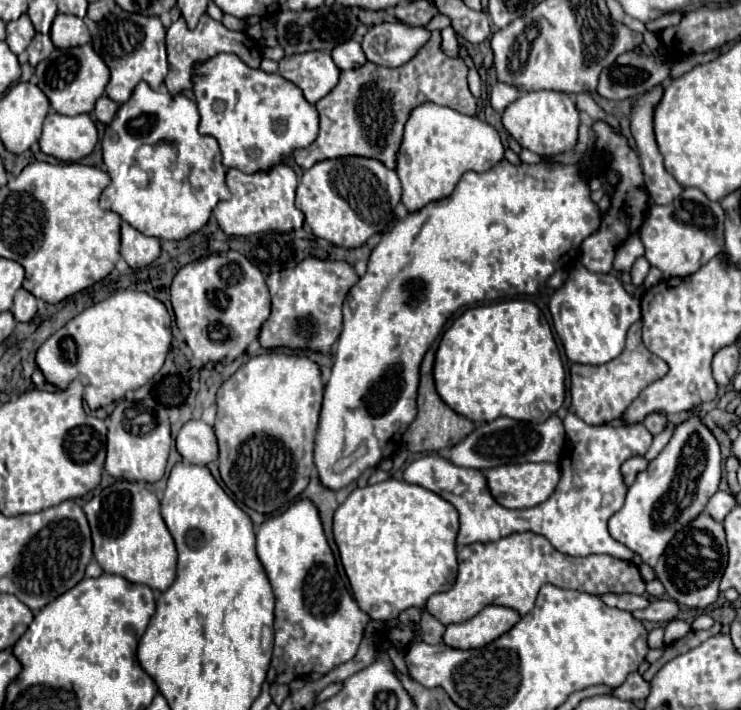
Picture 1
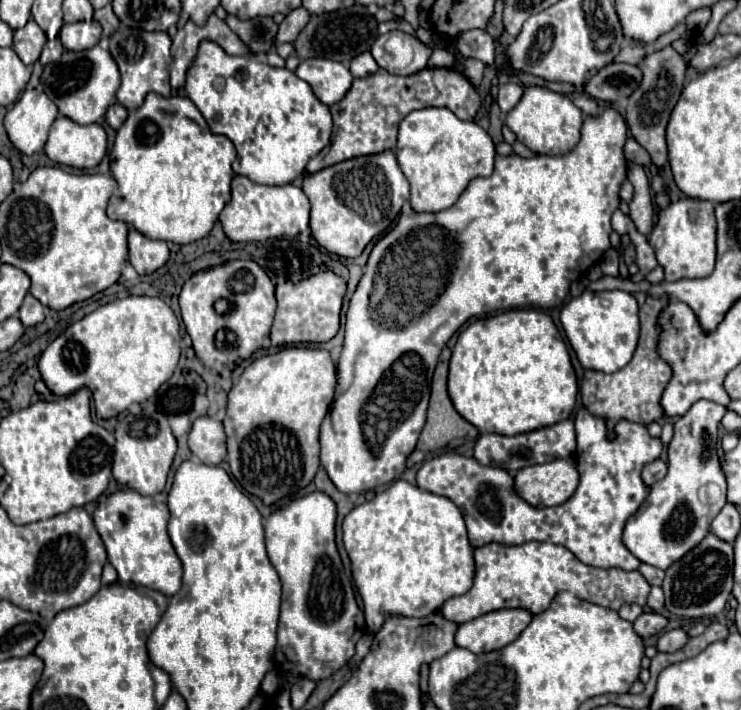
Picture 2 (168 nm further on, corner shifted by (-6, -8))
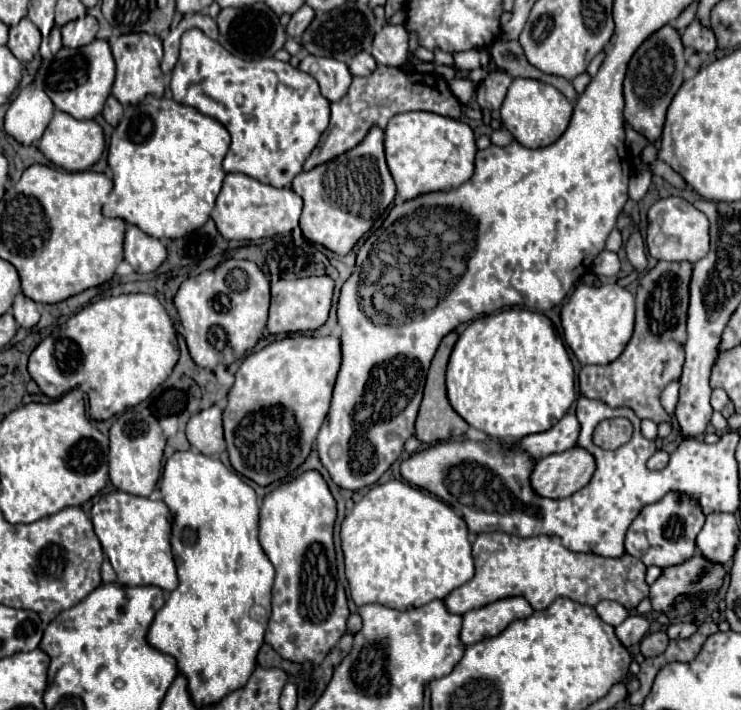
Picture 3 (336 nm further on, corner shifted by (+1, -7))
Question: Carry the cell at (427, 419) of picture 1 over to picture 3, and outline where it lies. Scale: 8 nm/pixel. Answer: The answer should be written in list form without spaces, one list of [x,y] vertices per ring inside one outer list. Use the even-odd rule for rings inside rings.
[[[449,333],[443,337],[435,357],[433,357],[433,363],[431,363],[431,369],[429,369],[429,375],[427,375],[427,383],[425,383],[425,393],[423,393],[423,401],[421,401],[421,409],[419,409],[419,417],[417,417],[417,423],[415,423],[415,437],[421,441],[421,443],[427,443],[427,445],[433,445],[433,443],[439,443],[439,441],[453,441],[453,439],[461,439],[469,425],[465,419],[461,419],[453,407],[449,405],[447,401],[447,393],[445,393],[445,369],[447,369],[447,361],[449,361],[449,355],[451,355],[451,349],[457,341],[457,335],[455,333]]]

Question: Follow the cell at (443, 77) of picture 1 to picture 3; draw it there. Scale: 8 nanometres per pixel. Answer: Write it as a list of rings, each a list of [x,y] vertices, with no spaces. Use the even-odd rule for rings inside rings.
[[[377,65],[377,69],[369,77],[353,77],[353,83],[347,91],[347,95],[335,103],[331,103],[331,121],[329,121],[329,135],[325,141],[321,141],[313,153],[307,157],[303,169],[309,171],[321,163],[327,163],[345,151],[357,147],[365,135],[369,133],[371,127],[379,127],[385,131],[387,121],[397,115],[397,113],[407,113],[407,111],[431,111],[439,113],[445,117],[457,119],[461,115],[461,103],[459,99],[451,93],[447,81],[437,75],[437,73],[417,73],[417,71],[407,71],[399,67],[385,67]],[[413,77],[425,77],[425,83],[415,81]]]

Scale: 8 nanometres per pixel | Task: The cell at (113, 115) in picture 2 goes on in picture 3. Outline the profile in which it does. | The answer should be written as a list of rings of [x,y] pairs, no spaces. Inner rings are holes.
[[[109,97],[107,103],[105,103],[105,107],[103,107],[103,117],[105,117],[105,121],[107,121],[111,127],[115,127],[115,125],[119,123],[121,115],[123,115],[123,105],[121,105],[115,97]]]

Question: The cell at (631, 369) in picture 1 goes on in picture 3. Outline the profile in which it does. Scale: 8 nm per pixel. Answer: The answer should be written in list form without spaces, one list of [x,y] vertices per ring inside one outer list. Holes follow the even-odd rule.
[[[659,261],[651,271],[647,271],[637,287],[637,315],[635,315],[635,331],[631,341],[627,343],[625,351],[619,359],[615,359],[609,365],[585,365],[579,371],[579,391],[587,399],[603,401],[609,407],[629,407],[635,411],[639,419],[651,419],[655,423],[669,421],[671,415],[665,417],[665,409],[659,403],[659,395],[665,389],[667,383],[679,379],[679,373],[683,369],[685,353],[685,321],[687,321],[687,285],[691,279],[691,265],[683,263],[667,263]]]

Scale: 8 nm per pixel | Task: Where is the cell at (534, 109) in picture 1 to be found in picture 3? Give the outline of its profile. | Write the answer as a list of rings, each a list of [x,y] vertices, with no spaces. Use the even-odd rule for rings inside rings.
[[[513,79],[507,97],[501,105],[501,121],[503,127],[529,149],[539,149],[555,143],[567,129],[573,113],[573,103],[565,99],[561,91],[553,85],[535,81],[535,79]]]

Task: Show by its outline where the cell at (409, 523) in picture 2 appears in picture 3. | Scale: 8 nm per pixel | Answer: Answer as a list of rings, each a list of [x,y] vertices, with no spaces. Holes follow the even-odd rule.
[[[395,479],[371,487],[369,493],[359,503],[355,503],[353,511],[341,523],[341,547],[343,547],[343,553],[345,553],[345,573],[347,573],[351,597],[353,597],[357,607],[367,605],[367,603],[381,603],[381,605],[387,605],[387,607],[397,609],[397,611],[405,611],[405,609],[411,609],[411,607],[421,607],[425,603],[431,603],[433,599],[445,599],[453,589],[465,585],[475,573],[473,571],[473,557],[471,557],[471,545],[469,545],[469,535],[467,535],[465,521],[447,503],[439,501],[437,497],[425,495],[423,491],[415,489],[413,485],[403,483],[403,481],[395,481]]]

